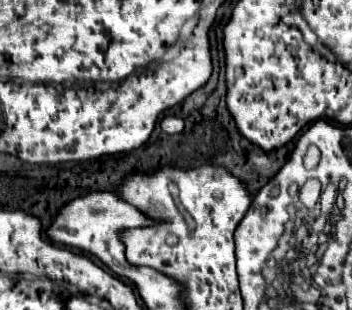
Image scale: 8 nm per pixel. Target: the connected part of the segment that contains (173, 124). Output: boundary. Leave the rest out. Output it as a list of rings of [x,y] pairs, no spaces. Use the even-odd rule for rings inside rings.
[[[169,114],[169,116],[165,116],[161,120],[161,130],[167,132],[167,134],[177,134],[177,132],[183,130],[183,120],[179,116],[171,116]]]

